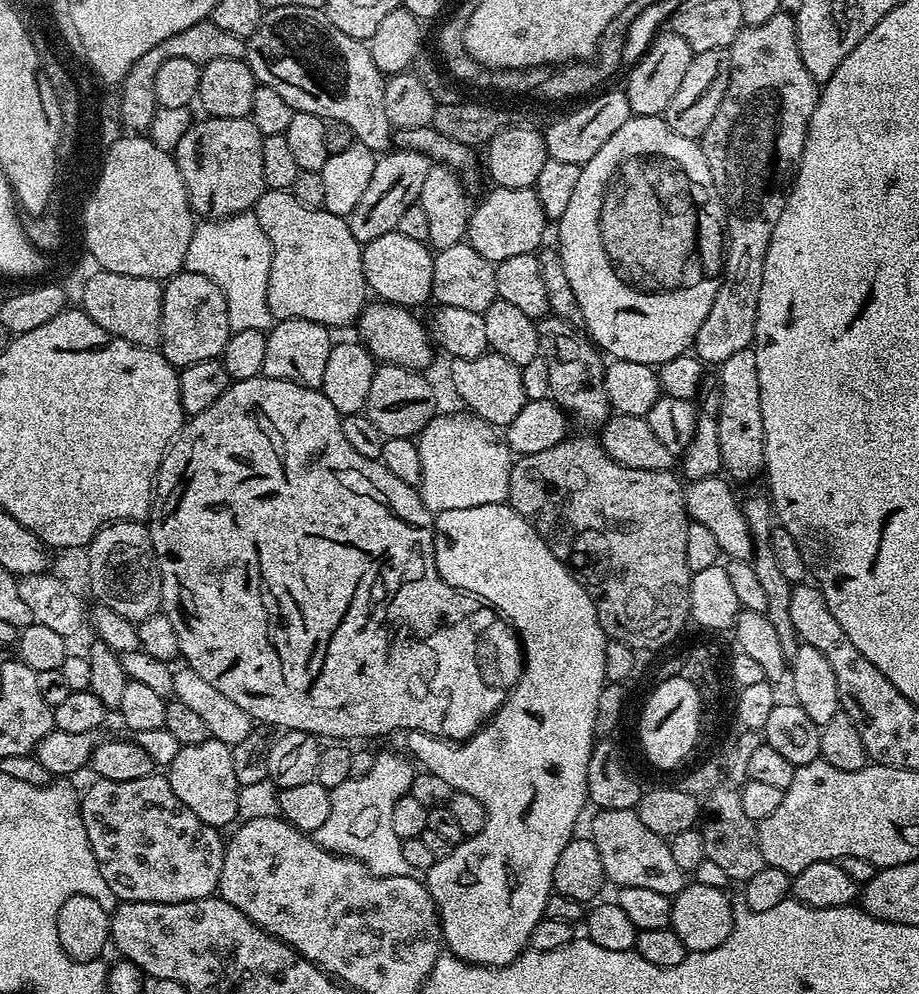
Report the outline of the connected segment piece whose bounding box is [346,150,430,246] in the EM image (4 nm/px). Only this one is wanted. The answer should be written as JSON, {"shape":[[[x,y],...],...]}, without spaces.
{"shape":[[[389,150],[377,159],[374,174],[370,177],[358,206],[354,206],[354,210],[346,218],[350,226],[350,234],[354,234],[360,245],[369,244],[374,242],[374,238],[382,238],[382,234],[396,231],[406,206],[419,201],[422,182],[426,182],[429,167],[428,157],[420,152]]]}

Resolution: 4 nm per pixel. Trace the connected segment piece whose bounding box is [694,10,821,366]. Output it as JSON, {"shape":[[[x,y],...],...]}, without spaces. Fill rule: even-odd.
{"shape":[[[780,11],[777,16],[761,24],[741,28],[732,47],[728,49],[728,57],[732,63],[732,73],[726,94],[722,98],[722,106],[718,106],[714,122],[706,126],[698,141],[706,154],[706,166],[710,166],[714,186],[726,213],[726,251],[722,279],[714,298],[714,306],[710,306],[710,314],[706,314],[706,322],[698,326],[694,345],[694,355],[708,366],[718,366],[726,362],[726,358],[738,354],[738,350],[753,347],[766,250],[770,246],[774,226],[778,226],[778,218],[782,218],[784,204],[796,178],[796,170],[800,167],[808,123],[816,109],[821,90],[821,85],[802,62],[796,41],[796,21],[789,13],[787,16],[787,11]]]}

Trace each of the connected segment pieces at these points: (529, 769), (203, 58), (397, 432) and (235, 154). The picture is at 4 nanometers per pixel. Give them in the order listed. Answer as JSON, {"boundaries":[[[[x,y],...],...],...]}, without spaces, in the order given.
{"boundaries":[[[[507,502],[483,504],[482,506],[470,506],[466,510],[437,512],[434,516],[434,523],[436,525],[436,565],[440,577],[450,587],[458,588],[461,592],[467,592],[468,595],[475,596],[483,600],[485,604],[495,608],[512,625],[516,635],[519,636],[520,647],[524,654],[524,671],[520,674],[520,681],[512,685],[512,690],[508,693],[504,705],[470,739],[453,743],[451,740],[439,740],[436,736],[431,736],[425,732],[409,732],[406,736],[409,748],[407,751],[410,753],[411,759],[423,771],[438,774],[438,778],[442,778],[442,782],[446,782],[453,790],[465,792],[471,794],[474,798],[478,798],[478,802],[486,810],[488,817],[481,832],[465,838],[462,843],[453,847],[450,854],[446,854],[446,858],[436,861],[434,867],[429,868],[426,873],[426,883],[428,893],[434,898],[440,914],[440,930],[447,951],[460,960],[465,960],[468,964],[481,964],[487,968],[501,968],[517,960],[521,952],[528,948],[528,939],[534,930],[534,926],[538,926],[538,922],[544,919],[546,902],[554,894],[552,879],[554,878],[554,866],[558,866],[558,854],[562,854],[562,850],[566,850],[568,843],[574,839],[575,832],[572,831],[575,830],[576,823],[579,822],[580,815],[584,812],[584,804],[589,803],[588,767],[590,766],[590,754],[596,736],[594,714],[598,710],[598,694],[604,689],[606,683],[604,663],[606,662],[608,640],[600,625],[600,619],[596,613],[591,594],[586,591],[583,583],[577,579],[572,569],[567,564],[563,564],[549,550],[546,542],[534,530],[534,526],[530,526],[530,522],[526,522],[526,518],[519,516],[513,510],[511,504]]],[[[211,18],[198,22],[194,26],[186,26],[186,30],[178,30],[178,34],[170,34],[170,38],[162,38],[158,46],[150,46],[150,50],[140,52],[138,63],[126,74],[126,80],[118,88],[118,95],[123,101],[123,107],[118,111],[118,117],[125,124],[125,129],[133,133],[143,133],[152,124],[152,115],[158,107],[154,98],[154,74],[158,74],[158,66],[169,58],[190,58],[190,62],[206,65],[218,58],[234,58],[243,60],[246,56],[246,44],[241,37],[229,34],[219,26],[214,26]]],[[[381,363],[374,374],[374,382],[370,382],[370,398],[366,398],[364,412],[378,426],[378,430],[385,438],[393,436],[394,438],[416,438],[420,431],[426,427],[430,421],[438,415],[436,408],[436,392],[432,389],[430,381],[424,377],[423,371],[397,364]]],[[[208,116],[203,119],[197,119],[192,127],[186,130],[186,134],[182,134],[178,146],[174,149],[174,159],[182,174],[182,182],[186,182],[188,201],[192,203],[193,213],[200,218],[221,220],[223,216],[233,216],[239,212],[255,209],[258,198],[266,190],[262,178],[264,135],[247,116],[242,118]]]]}

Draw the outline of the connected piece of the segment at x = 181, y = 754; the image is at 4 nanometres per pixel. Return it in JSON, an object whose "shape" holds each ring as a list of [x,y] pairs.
{"shape":[[[210,738],[194,746],[180,745],[174,762],[166,766],[166,775],[170,790],[178,794],[178,802],[194,810],[194,814],[198,814],[198,818],[202,818],[202,822],[206,822],[211,828],[224,830],[231,820],[237,819],[241,786],[238,778],[234,778],[234,758],[231,747],[226,742]]]}

